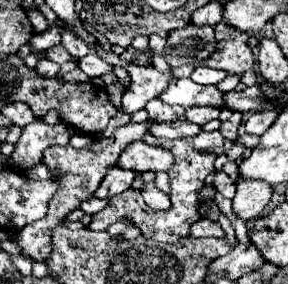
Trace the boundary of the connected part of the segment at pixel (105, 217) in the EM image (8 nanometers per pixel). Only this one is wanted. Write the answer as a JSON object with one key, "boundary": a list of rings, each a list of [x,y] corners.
{"boundary":[[[218,130],[214,132],[202,132],[196,138],[184,138],[184,140],[160,140],[160,146],[170,150],[174,156],[174,166],[168,170],[170,176],[170,198],[172,198],[172,208],[166,212],[160,210],[152,210],[144,202],[141,191],[126,190],[118,196],[114,196],[110,200],[110,206],[106,206],[102,212],[92,216],[90,228],[92,230],[106,230],[110,224],[114,224],[116,220],[122,218],[130,218],[134,220],[134,224],[142,230],[144,238],[152,238],[156,242],[178,242],[180,238],[190,234],[190,226],[200,220],[200,198],[198,192],[204,188],[204,180],[210,172],[214,172],[214,162],[216,162],[216,154],[210,152],[210,148],[214,146],[222,146],[224,138]]]}

